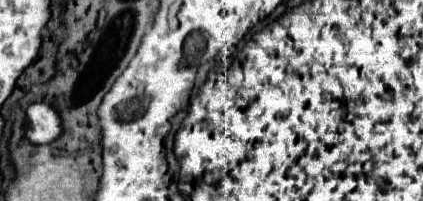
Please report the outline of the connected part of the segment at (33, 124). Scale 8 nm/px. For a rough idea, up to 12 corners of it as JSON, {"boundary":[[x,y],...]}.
{"boundary":[[47,103],[27,107],[25,137],[39,145],[59,133],[59,117]]}

